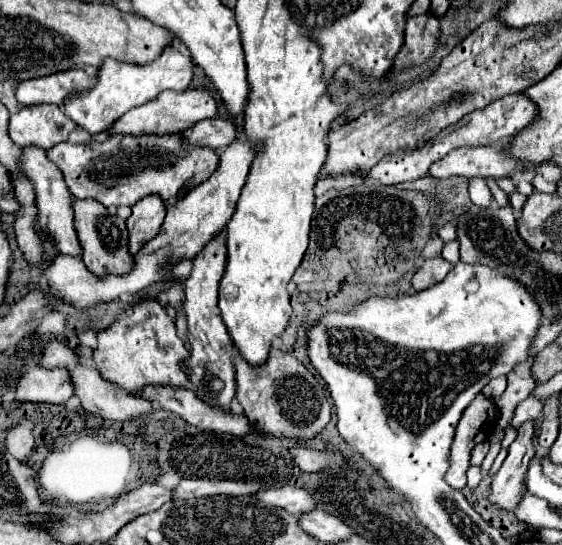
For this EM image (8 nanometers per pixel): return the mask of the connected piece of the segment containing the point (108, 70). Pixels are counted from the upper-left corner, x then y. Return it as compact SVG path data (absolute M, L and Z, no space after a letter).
M168 46L160 58L156 58L154 62L144 64L144 66L106 58L100 72L98 72L100 78L98 78L96 86L84 94L70 96L64 104L64 114L70 116L80 128L90 132L92 136L98 136L98 134L110 130L110 126L120 116L124 116L128 110L158 98L160 92L164 92L164 90L176 90L176 92L186 90L190 86L190 80L192 80L192 70L194 70L192 58L182 54L174 46Z

